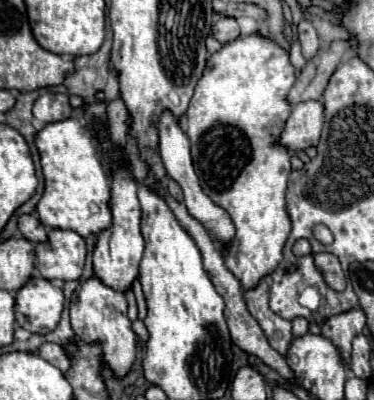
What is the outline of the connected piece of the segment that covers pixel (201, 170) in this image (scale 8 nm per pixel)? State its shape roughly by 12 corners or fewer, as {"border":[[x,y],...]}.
{"border":[[253,33],[209,55],[185,113],[243,291],[283,259],[297,75]]}

